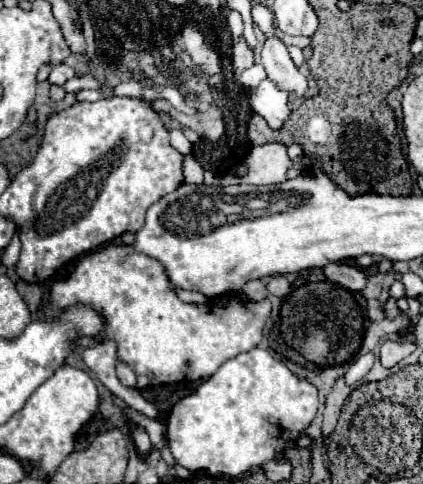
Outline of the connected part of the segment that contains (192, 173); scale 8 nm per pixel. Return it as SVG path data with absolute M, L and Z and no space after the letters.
M186 156L184 158L184 164L182 164L182 172L184 172L184 182L186 184L196 184L200 186L202 184L202 166L192 158L192 156Z

